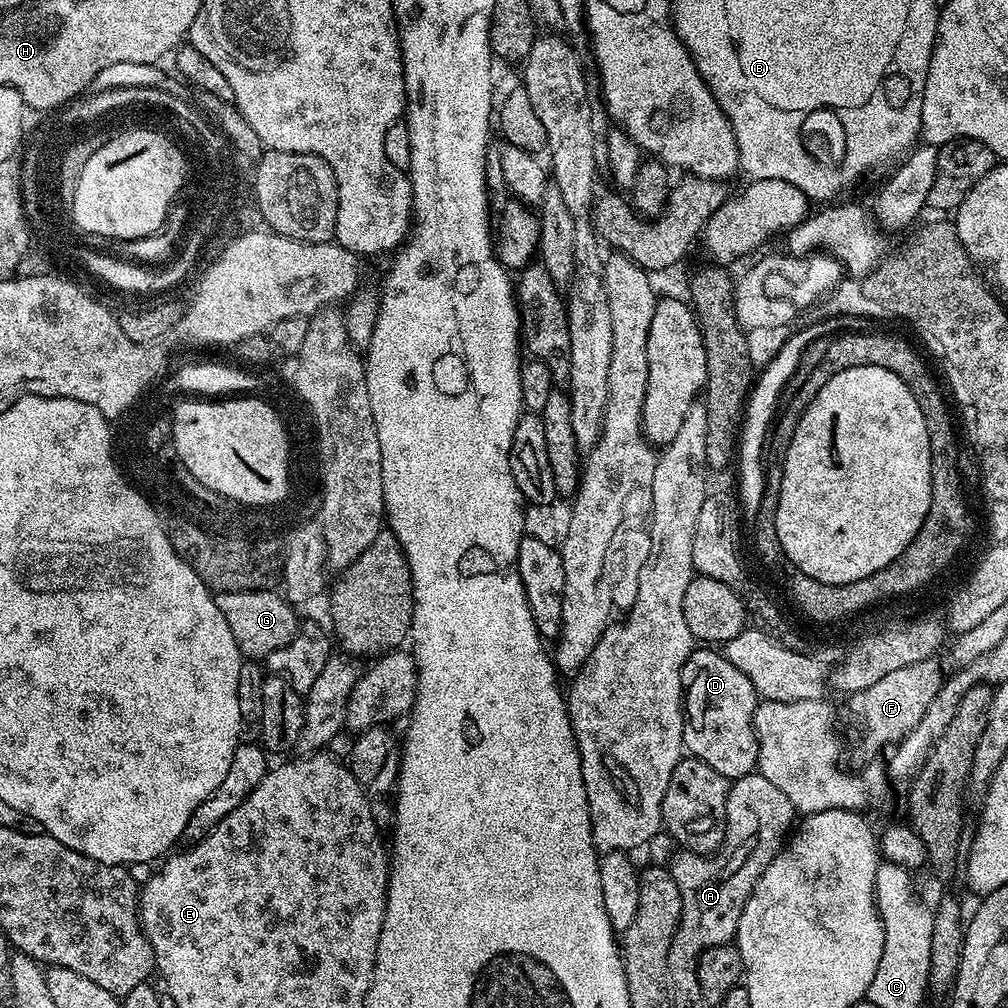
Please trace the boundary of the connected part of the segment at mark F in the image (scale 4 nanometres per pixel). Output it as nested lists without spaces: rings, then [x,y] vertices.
[[[933,658],[914,662],[914,666],[902,666],[902,670],[894,670],[886,674],[874,686],[861,692],[851,693],[848,706],[852,716],[860,723],[864,731],[864,748],[868,752],[876,752],[879,748],[897,745],[909,732],[922,722],[922,714],[934,702],[934,694],[938,694],[942,683],[939,659]]]

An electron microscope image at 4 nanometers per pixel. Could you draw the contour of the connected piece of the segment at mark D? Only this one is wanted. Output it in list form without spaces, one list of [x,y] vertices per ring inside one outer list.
[[[708,646],[697,647],[682,670],[684,683],[684,747],[689,757],[706,762],[713,770],[718,770],[729,782],[740,780],[743,776],[753,775],[757,771],[758,738],[752,725],[758,697],[750,678],[728,661],[728,657]]]

